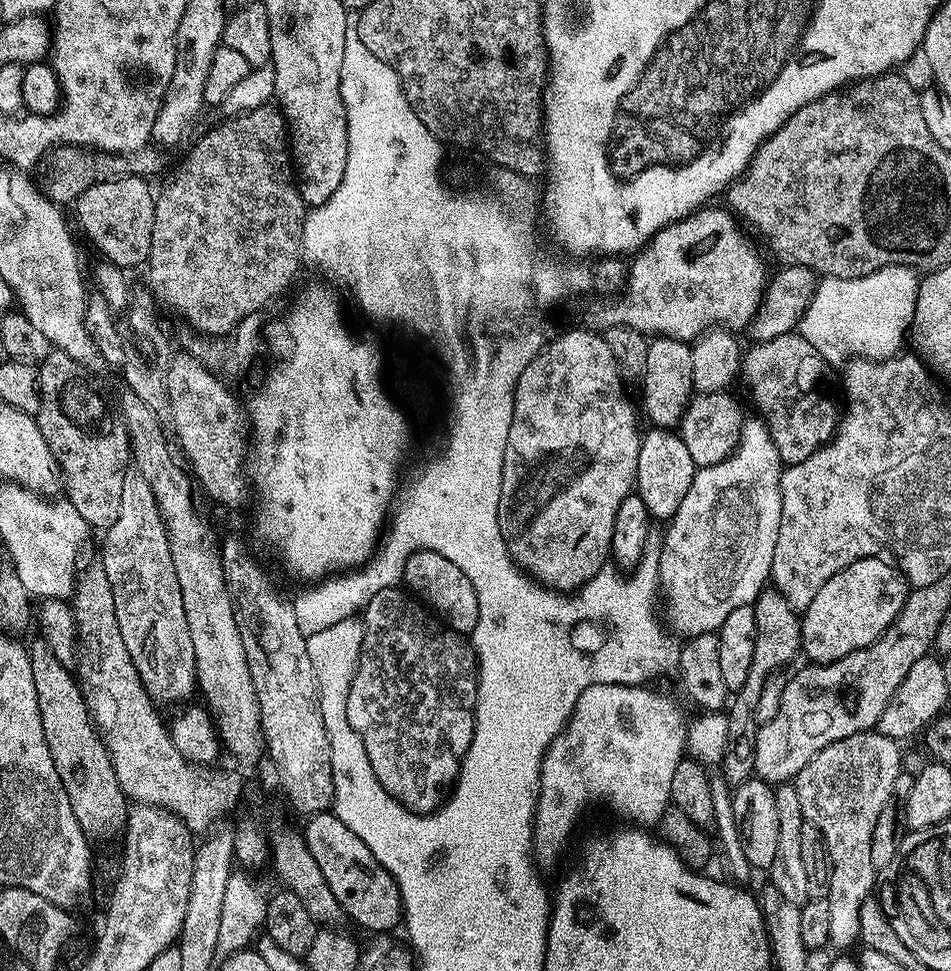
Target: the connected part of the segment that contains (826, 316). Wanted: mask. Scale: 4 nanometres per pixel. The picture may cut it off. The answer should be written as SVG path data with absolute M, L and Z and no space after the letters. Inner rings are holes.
M887 264L885 268L858 278L823 277L817 283L816 292L799 322L799 335L815 346L832 366L843 365L853 358L887 360L903 349L900 347L904 344L904 331L910 328L916 315L917 291L917 273L906 264Z

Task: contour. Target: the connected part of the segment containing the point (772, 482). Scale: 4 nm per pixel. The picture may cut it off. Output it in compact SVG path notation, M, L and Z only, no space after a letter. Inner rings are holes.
M745 419L736 449L714 466L697 468L694 482L690 482L690 490L686 490L686 498L682 498L668 526L665 552L658 556L659 583L668 584L669 594L680 599L676 624L687 634L719 629L732 610L751 605L769 583L774 548L778 546L780 523L784 520L784 489L780 487L782 457L775 435L765 424Z

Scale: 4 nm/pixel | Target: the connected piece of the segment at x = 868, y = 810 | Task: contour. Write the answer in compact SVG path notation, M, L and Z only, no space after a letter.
M879 730L859 732L850 738L842 738L826 750L822 750L794 777L796 796L801 813L810 821L811 827L820 831L823 847L826 849L826 860L830 865L827 877L828 895L827 910L830 918L830 944L836 950L848 950L860 938L860 919L862 906L873 895L872 887L876 884L878 870L872 857L872 835L878 818L886 810L888 799L896 788L896 779L900 776L900 748L895 739L884 736Z

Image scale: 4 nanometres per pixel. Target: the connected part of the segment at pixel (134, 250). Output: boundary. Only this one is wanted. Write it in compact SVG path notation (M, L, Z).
M140 174L134 176L116 176L113 180L97 179L74 201L76 216L84 227L84 232L96 243L96 248L109 260L109 265L117 269L129 270L145 263L150 254L150 238L152 237L152 223L154 222L154 188L147 184L145 177Z

